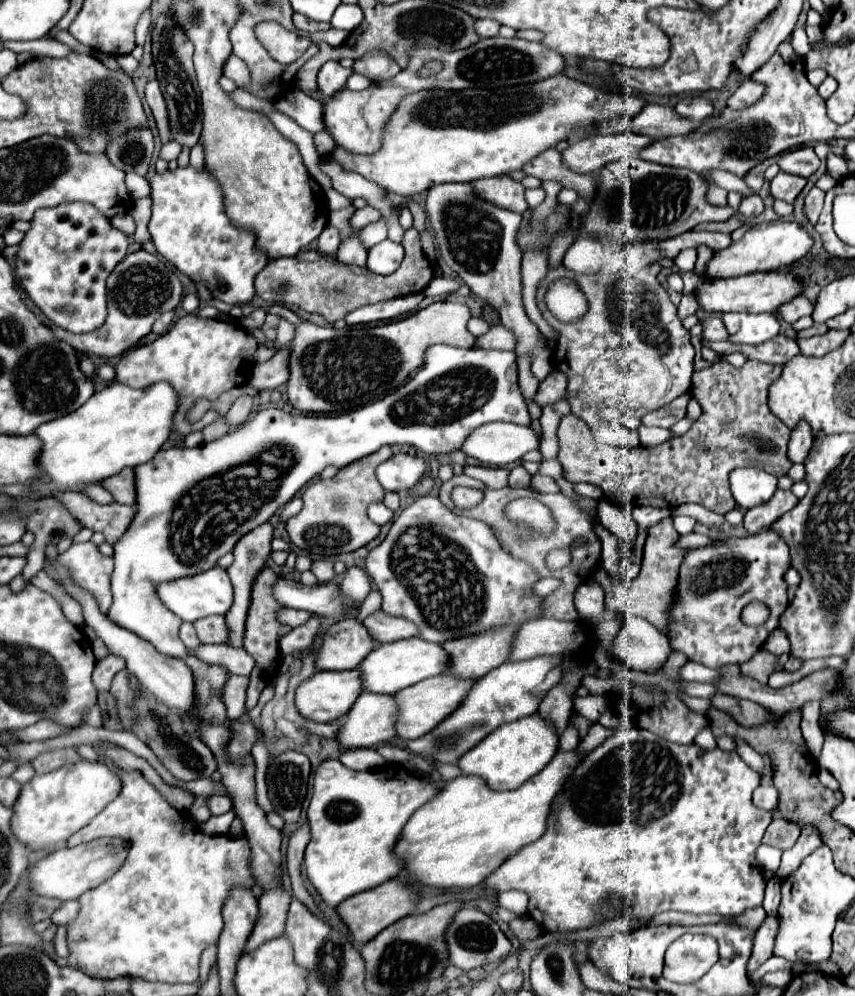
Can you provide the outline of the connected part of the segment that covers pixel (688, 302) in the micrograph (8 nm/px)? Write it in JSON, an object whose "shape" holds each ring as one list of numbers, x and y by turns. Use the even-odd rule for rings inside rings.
{"shape":[[691,292,689,296,683,296,681,304,679,304,679,318,695,314,697,308,699,308,699,302,697,302,697,294,695,292]]}

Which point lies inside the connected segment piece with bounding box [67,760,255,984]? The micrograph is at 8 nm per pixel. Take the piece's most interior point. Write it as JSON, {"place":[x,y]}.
{"place":[163,908]}

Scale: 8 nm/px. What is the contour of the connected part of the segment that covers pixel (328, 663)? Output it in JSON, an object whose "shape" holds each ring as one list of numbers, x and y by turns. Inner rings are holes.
{"shape":[[357,620,335,622,323,636,323,644,317,652,319,670,353,670,365,660,365,656,377,646,367,634,367,628]]}

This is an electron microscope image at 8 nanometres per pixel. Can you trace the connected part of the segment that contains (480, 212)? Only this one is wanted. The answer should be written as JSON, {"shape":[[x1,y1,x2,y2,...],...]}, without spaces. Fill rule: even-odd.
{"shape":[[435,184,427,190,427,218,435,234,445,264,469,286,469,290,497,306,503,326,513,330,519,344,517,354,533,354,531,370,543,380,551,370,551,352,543,346,537,326,527,318,521,302,521,248,517,246,517,230,521,214,497,208,473,194,471,184]]}

